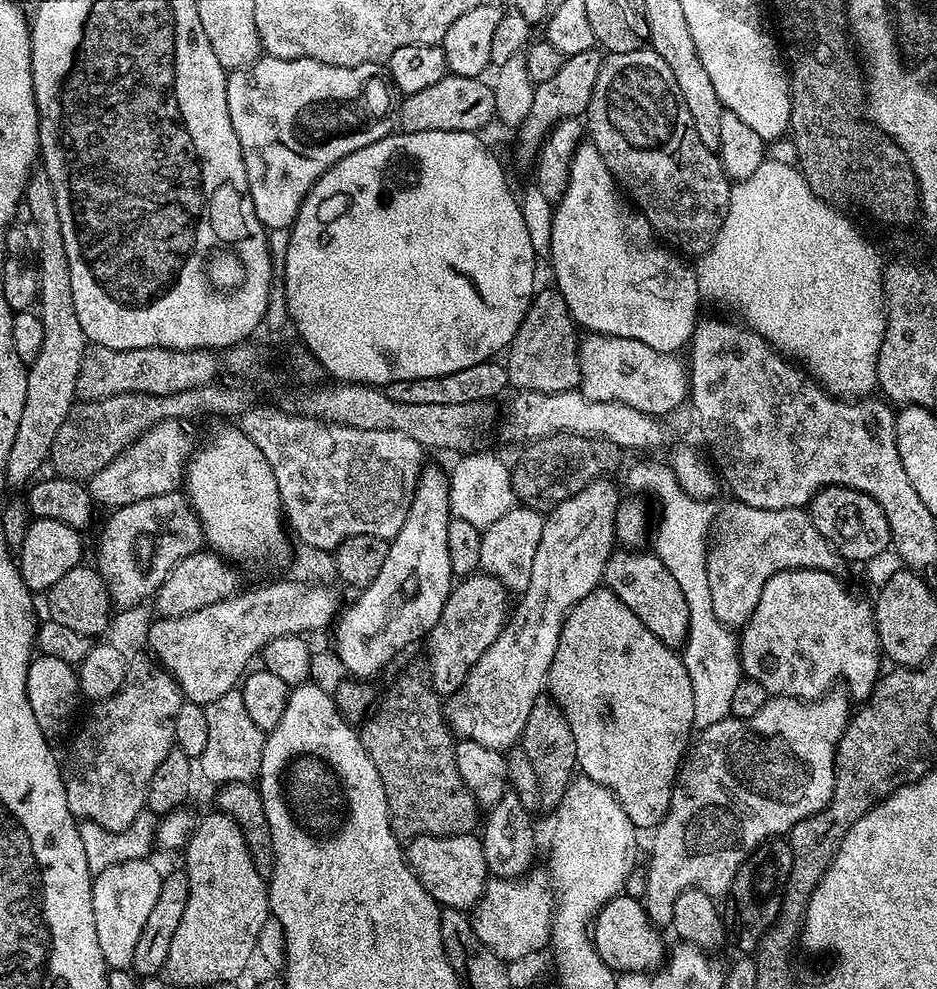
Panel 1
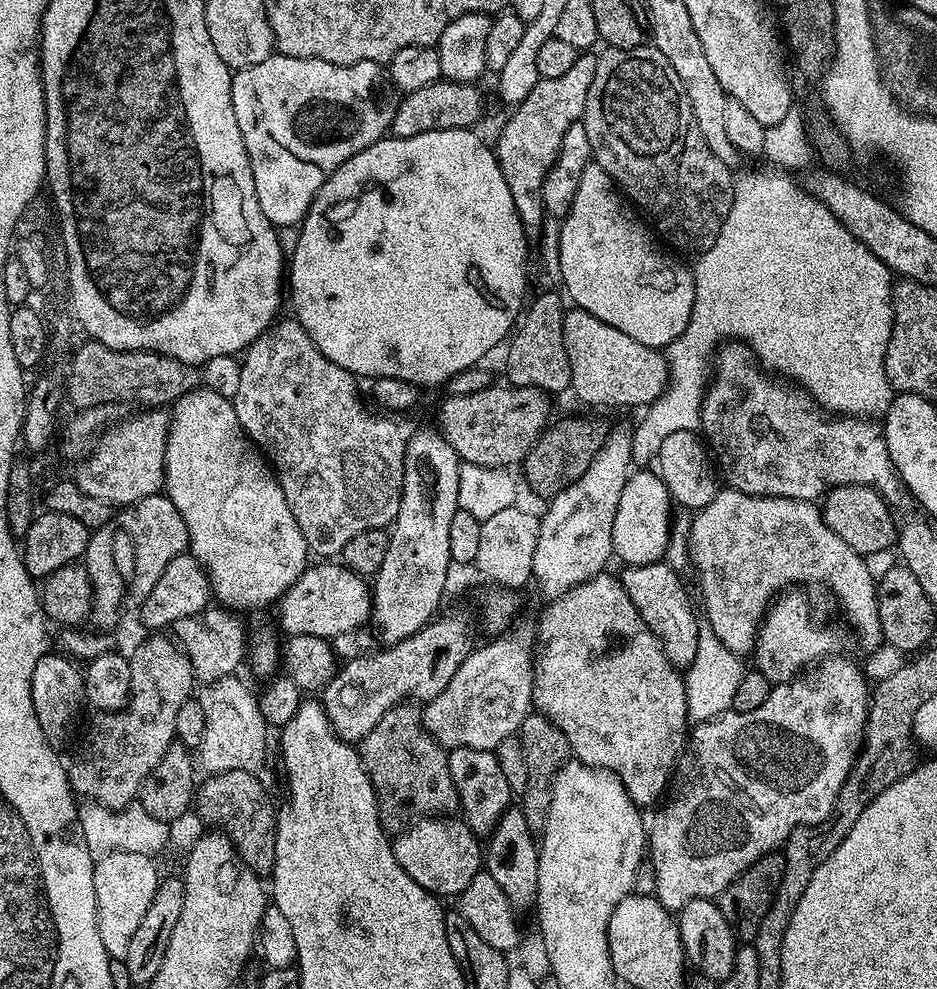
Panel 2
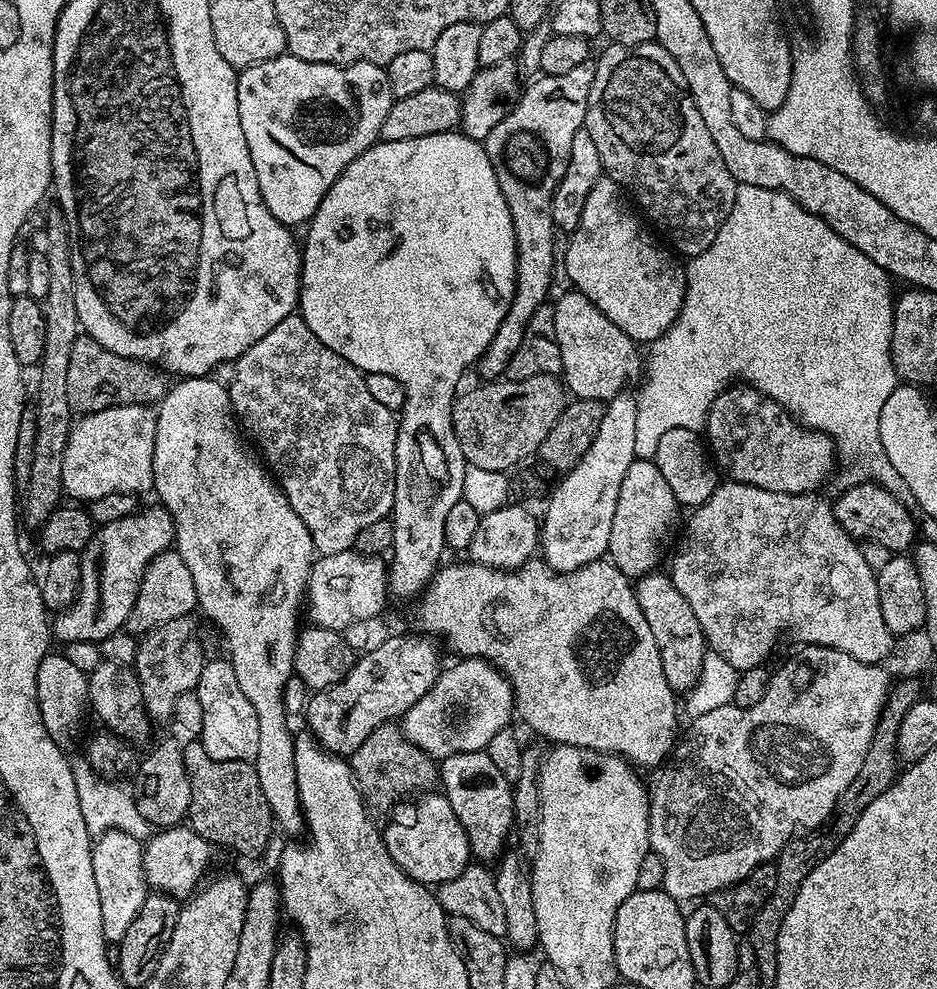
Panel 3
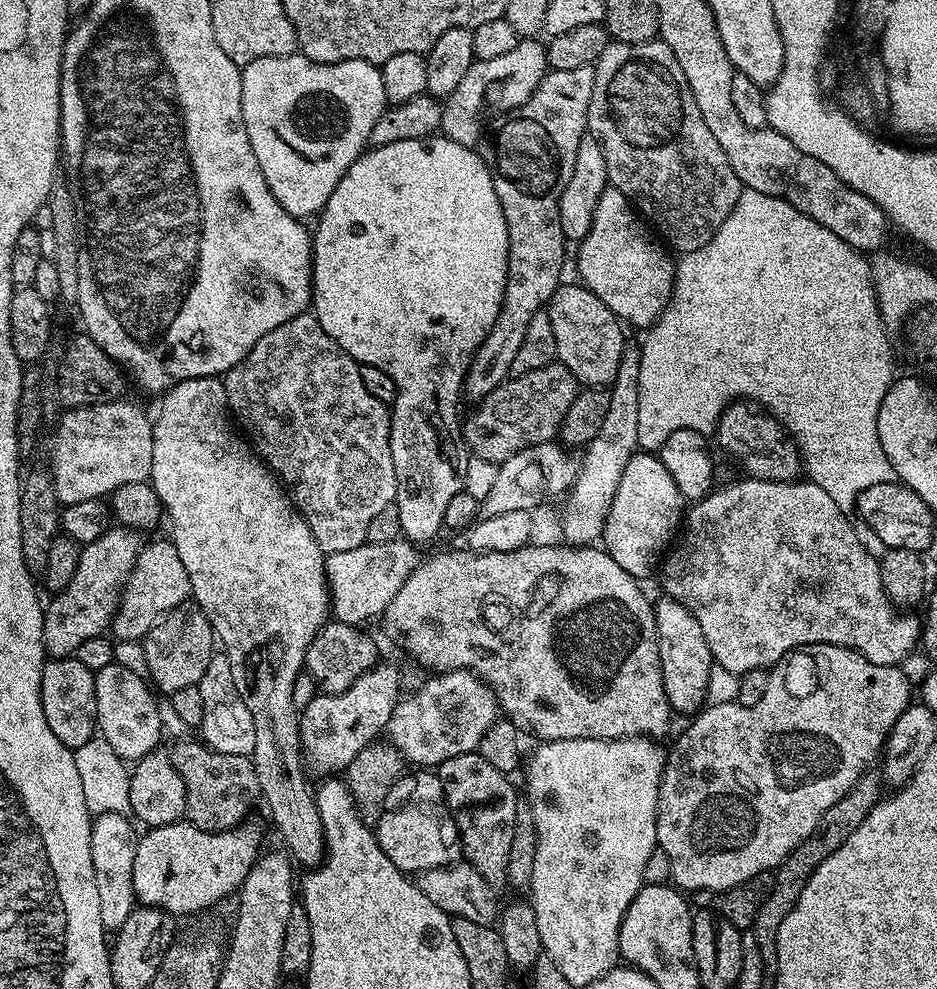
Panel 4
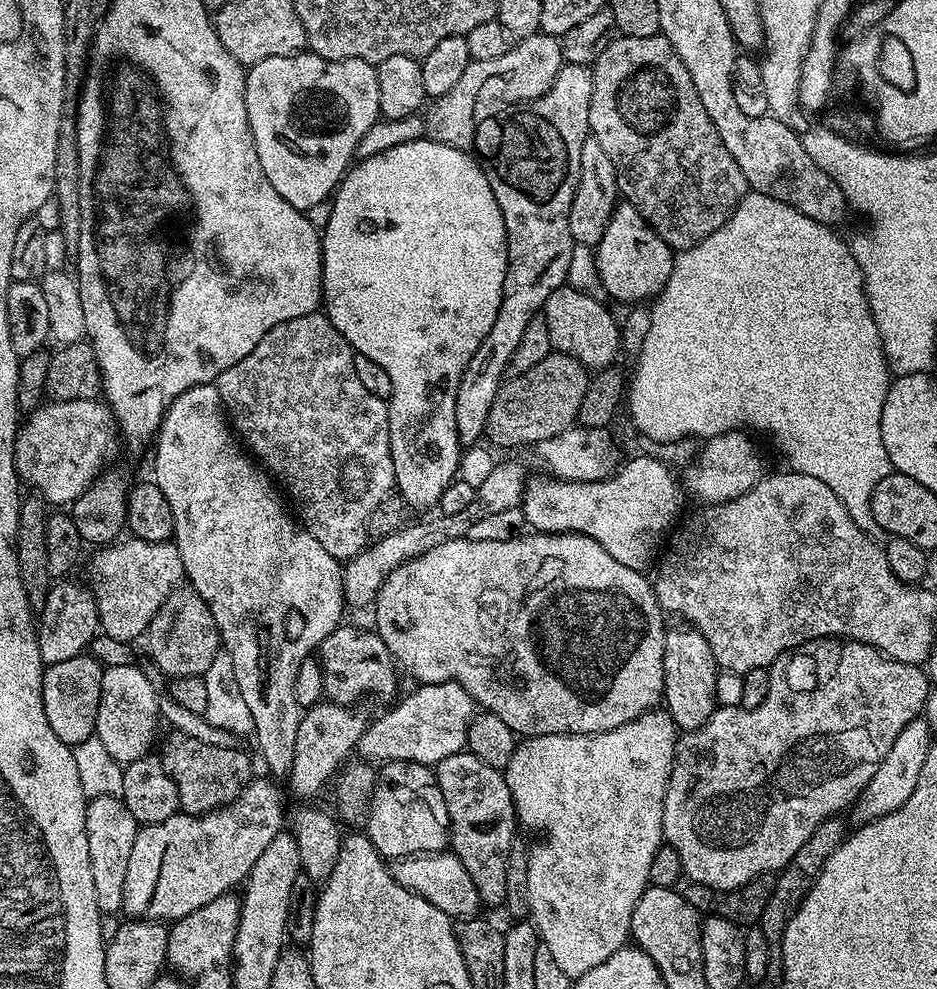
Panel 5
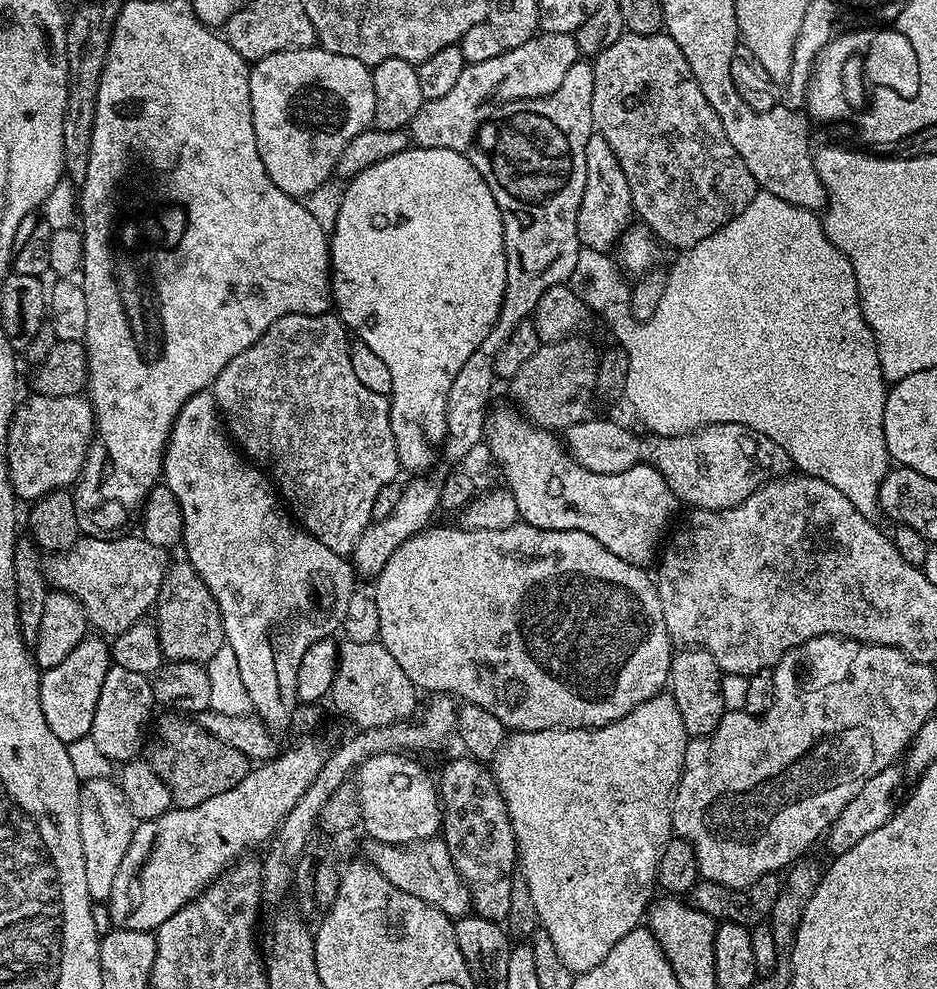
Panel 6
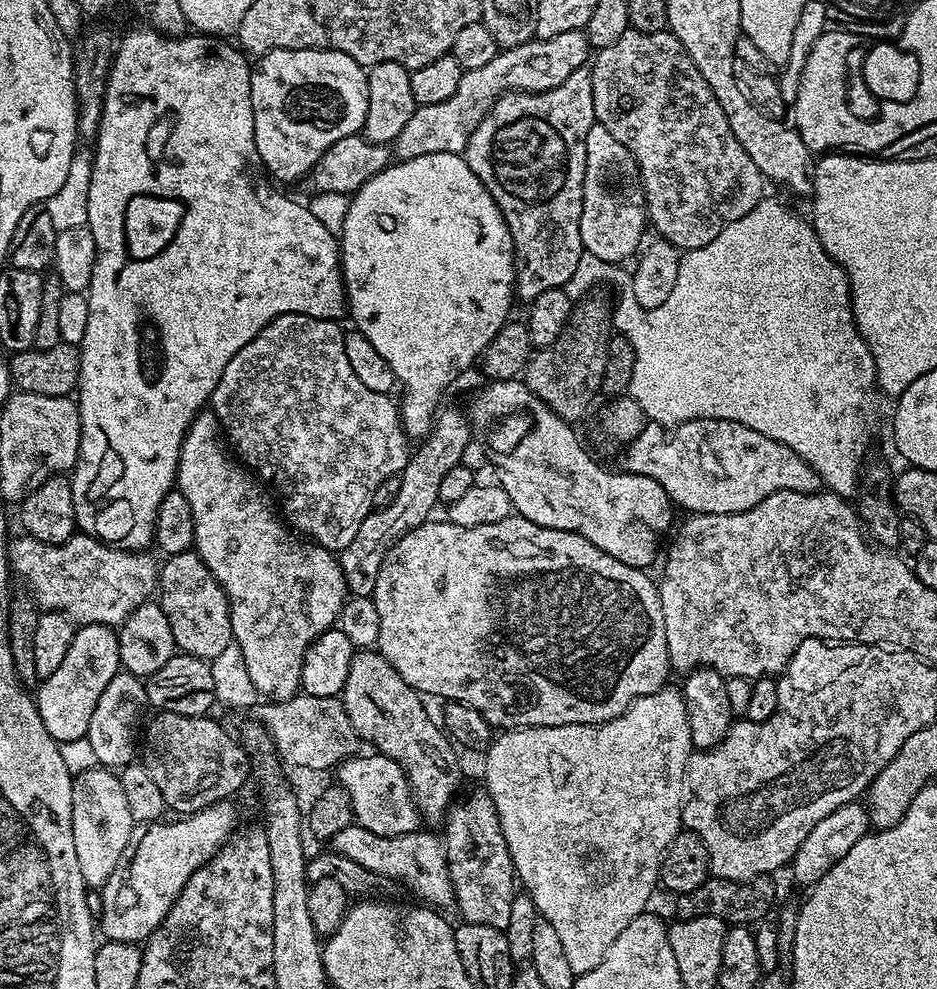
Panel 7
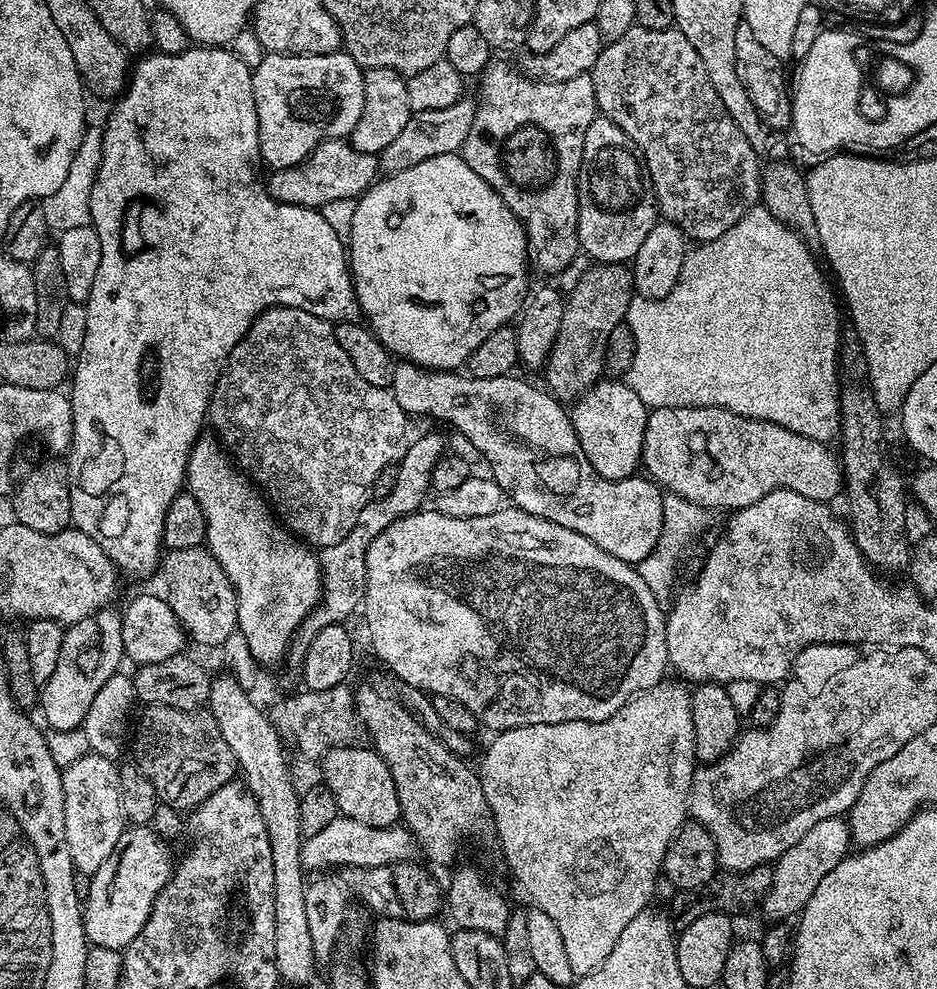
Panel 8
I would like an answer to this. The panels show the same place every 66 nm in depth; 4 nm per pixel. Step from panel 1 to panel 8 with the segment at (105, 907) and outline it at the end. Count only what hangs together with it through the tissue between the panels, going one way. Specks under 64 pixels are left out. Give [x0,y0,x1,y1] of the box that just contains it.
[61,754,126,874]

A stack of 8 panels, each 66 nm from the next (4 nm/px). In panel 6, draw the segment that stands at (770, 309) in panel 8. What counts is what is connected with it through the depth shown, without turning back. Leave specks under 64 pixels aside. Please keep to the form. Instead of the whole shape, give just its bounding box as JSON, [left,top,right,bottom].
[624,190,890,518]

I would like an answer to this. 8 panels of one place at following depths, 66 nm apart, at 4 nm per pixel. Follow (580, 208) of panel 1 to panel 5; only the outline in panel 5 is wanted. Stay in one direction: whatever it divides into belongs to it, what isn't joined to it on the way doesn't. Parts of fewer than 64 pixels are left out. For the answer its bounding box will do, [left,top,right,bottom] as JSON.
[594,202,674,306]

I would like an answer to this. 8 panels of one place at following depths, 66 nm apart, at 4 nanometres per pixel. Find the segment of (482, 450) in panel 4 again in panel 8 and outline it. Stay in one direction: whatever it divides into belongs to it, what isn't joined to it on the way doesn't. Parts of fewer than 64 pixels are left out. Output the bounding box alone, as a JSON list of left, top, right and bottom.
[542,263,634,402]

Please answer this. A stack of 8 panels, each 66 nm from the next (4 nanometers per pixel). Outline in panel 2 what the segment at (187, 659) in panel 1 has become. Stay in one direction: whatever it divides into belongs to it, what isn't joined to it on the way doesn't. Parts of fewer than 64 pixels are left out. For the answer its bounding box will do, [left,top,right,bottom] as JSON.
[172,562,372,683]

